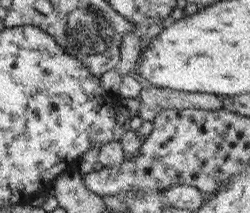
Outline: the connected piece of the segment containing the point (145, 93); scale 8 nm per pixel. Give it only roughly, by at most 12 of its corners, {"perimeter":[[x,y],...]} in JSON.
{"perimeter":[[144,85],[138,116],[153,121],[167,108],[210,108],[206,94]]}

